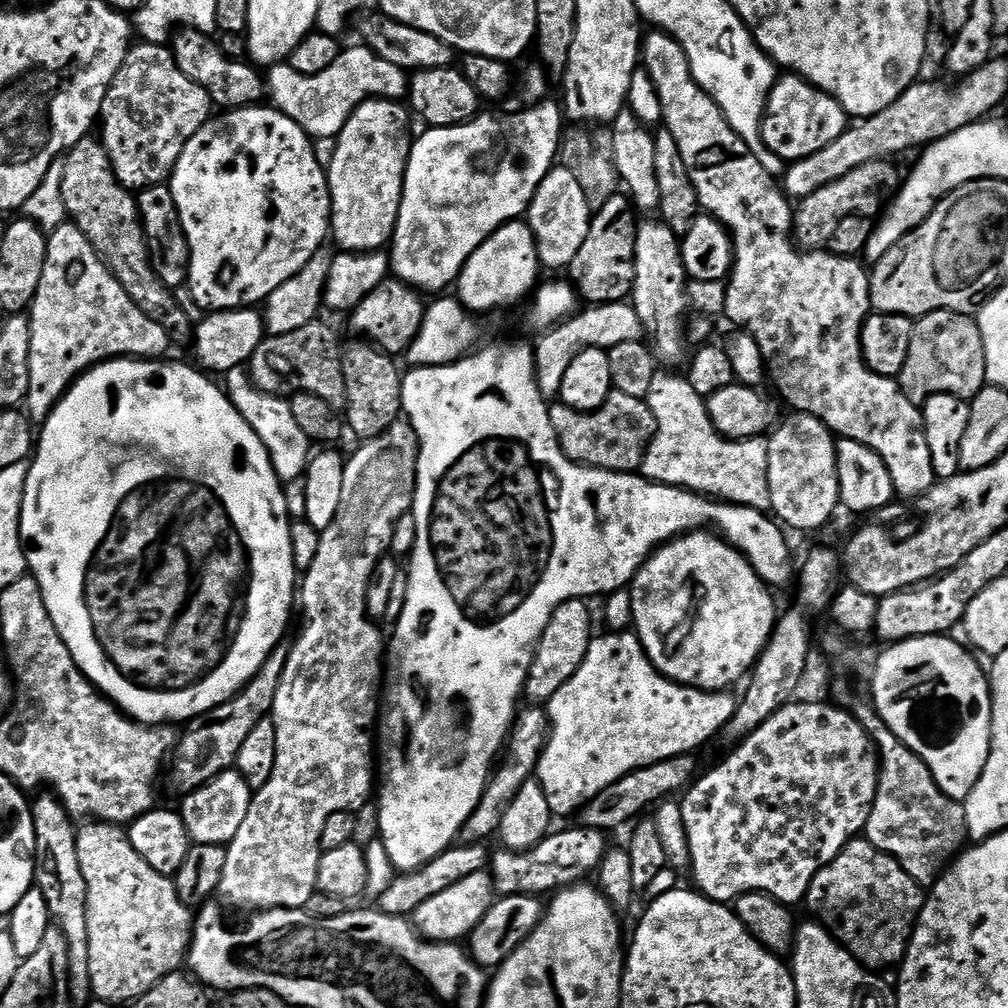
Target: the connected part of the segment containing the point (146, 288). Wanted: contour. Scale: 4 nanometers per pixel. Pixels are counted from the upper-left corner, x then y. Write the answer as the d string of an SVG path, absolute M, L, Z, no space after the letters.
M85 138L69 148L63 157L62 202L68 211L68 220L90 242L114 278L122 282L122 290L162 330L166 330L173 345L191 345L194 340L194 324L179 306L177 293L158 278L152 265L144 227L140 221L140 205L137 197L118 182L104 145L96 138Z

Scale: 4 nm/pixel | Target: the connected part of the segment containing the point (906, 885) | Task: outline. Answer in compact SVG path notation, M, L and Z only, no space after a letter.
M857 838L844 847L825 868L810 882L806 905L813 912L815 919L831 932L834 939L868 970L880 968L895 969L908 953L908 944L912 941L912 932L916 920L924 908L925 889L893 856L878 850L867 838Z

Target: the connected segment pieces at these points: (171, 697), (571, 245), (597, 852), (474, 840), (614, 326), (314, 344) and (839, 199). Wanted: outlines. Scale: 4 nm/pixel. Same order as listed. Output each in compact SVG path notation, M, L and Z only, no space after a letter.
M117 358L115 360L106 360L103 364L97 364L96 367L88 369L83 376L79 376L75 384L60 397L52 413L47 420L43 421L41 430L38 432L38 443L34 448L34 455L28 464L28 477L26 478L26 490L22 498L22 510L20 511L20 538L23 544L24 553L28 559L28 567L31 575L35 576L40 591L39 599L44 599L44 608L47 619L51 620L56 628L56 633L66 642L74 662L80 667L80 672L86 679L101 692L103 696L108 697L125 716L131 716L140 724L151 724L153 726L168 726L172 720L185 720L191 722L198 716L206 715L210 710L222 706L236 693L246 687L262 670L262 662L266 662L275 648L281 647L284 631L288 628L288 619L294 612L294 597L298 592L298 571L295 566L295 556L292 553L291 528L292 524L288 520L288 504L284 501L284 492L282 481L276 476L276 470L271 464L271 455L258 434L251 429L246 419L234 407L229 400L227 391L218 383L215 384L203 371L197 370L191 363L188 364L167 364L164 358Z
M562 166L553 167L538 186L526 213L526 223L536 239L536 253L545 269L564 270L574 262L582 242L586 242L586 234L590 234L593 215L594 209L586 202L586 194L582 194L574 174Z
M575 826L568 828L565 832L553 831L547 835L544 840L537 845L524 851L503 846L497 847L497 852L493 851L490 856L490 875L492 877L492 887L500 896L534 896L537 894L555 893L557 890L567 888L570 884L579 884L585 878L595 873L607 854L610 847L610 841L607 840L605 833L599 828L585 828Z
M527 707L517 711L504 748L504 755L501 759L501 762L503 761L502 766L499 765L495 769L484 788L479 806L474 810L474 814L470 814L470 818L462 826L458 837L461 844L484 844L488 842L491 836L492 838L495 837L507 808L512 804L512 800L518 794L524 782L531 779L535 773L550 725L547 721L547 713L541 707Z
M631 303L600 304L585 307L574 315L557 324L555 328L543 333L535 343L533 356L535 358L535 374L539 390L546 398L559 395L562 379L574 358L588 348L603 348L609 350L627 340L635 340L645 335L640 319Z
M323 319L312 320L306 326L298 330L290 330L290 334L278 334L277 336L268 336L254 350L251 360L246 365L246 371L251 377L252 385L260 392L266 395L291 398L298 392L309 392L322 402L326 402L331 408L337 410L343 409L344 399L346 398L346 378L342 374L342 343L336 337L336 332L328 324L323 324Z
M888 160L866 162L848 174L842 174L834 182L814 190L805 200L799 201L794 208L794 240L804 250L827 249L830 237L842 218L867 216L876 218L881 215L886 201L899 189L902 183L901 173L896 173L895 163Z

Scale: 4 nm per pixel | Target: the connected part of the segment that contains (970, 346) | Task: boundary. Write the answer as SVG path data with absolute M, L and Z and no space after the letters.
M938 310L919 317L912 325L910 350L898 377L902 394L917 406L931 396L950 394L971 401L988 384L986 346L982 346L982 330L971 315Z

